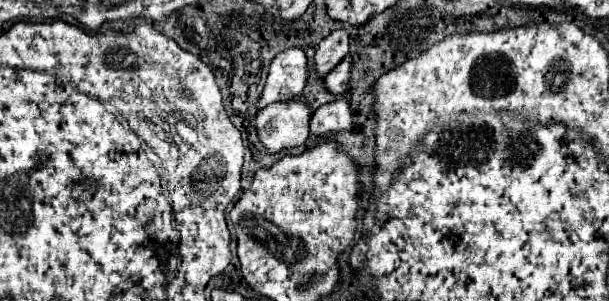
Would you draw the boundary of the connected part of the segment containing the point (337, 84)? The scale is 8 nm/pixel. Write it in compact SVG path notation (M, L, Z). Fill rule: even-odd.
M350 54L348 58L344 58L344 62L340 62L340 66L336 66L332 72L326 74L326 90L330 90L332 94L342 94L348 88L350 82L350 74L352 74L352 62L354 56Z

